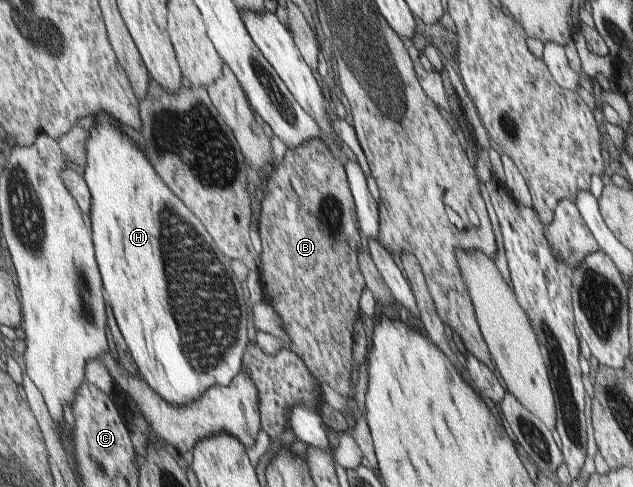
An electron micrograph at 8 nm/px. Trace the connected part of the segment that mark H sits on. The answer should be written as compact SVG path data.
M105 113L95 117L95 119L97 120L97 127L91 131L91 137L87 141L88 162L84 169L84 178L92 193L91 225L93 241L95 243L98 265L101 267L105 299L109 303L110 315L111 318L118 322L129 345L129 351L131 351L133 359L137 361L141 377L165 401L177 406L187 405L191 401L196 400L209 387L213 387L213 385L227 387L231 383L231 379L241 371L243 355L249 344L246 335L248 299L244 296L241 284L235 278L235 274L227 271L227 267L231 267L231 261L217 249L201 221L185 207L185 204L179 197L173 195L172 187L159 175L155 165L153 165L153 161L145 153L145 149L141 149L137 143L115 126L115 122L121 124L115 117Z

